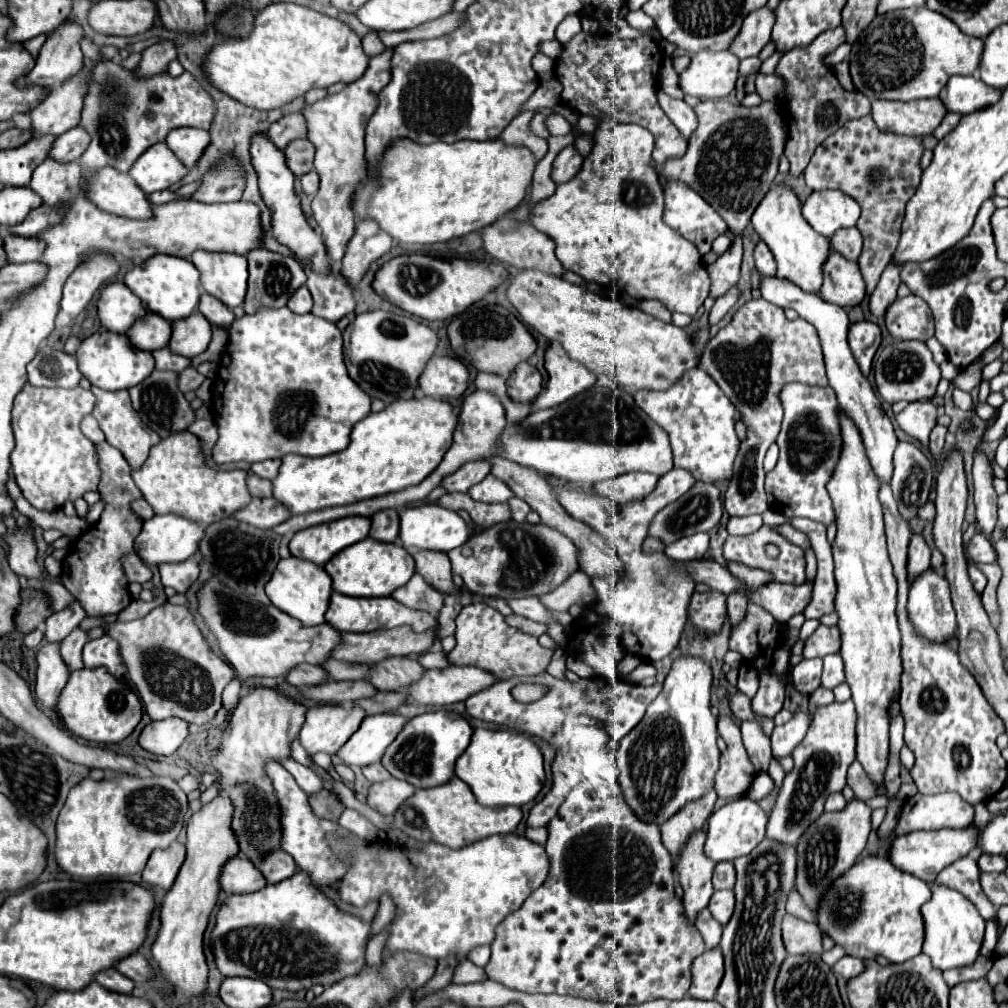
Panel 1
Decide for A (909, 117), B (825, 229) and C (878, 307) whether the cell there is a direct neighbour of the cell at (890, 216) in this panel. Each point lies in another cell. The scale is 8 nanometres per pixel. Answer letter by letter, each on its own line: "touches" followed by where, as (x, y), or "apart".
A: touches (892, 132)
B: touches (845, 194)
C: touches (879, 278)

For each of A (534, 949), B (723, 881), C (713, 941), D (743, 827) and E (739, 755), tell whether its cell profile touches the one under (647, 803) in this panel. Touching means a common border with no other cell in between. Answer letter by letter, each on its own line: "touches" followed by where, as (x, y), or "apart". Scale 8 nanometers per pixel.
A: touches (624, 798)
B: apart
C: apart
D: apart
E: touches (717, 771)

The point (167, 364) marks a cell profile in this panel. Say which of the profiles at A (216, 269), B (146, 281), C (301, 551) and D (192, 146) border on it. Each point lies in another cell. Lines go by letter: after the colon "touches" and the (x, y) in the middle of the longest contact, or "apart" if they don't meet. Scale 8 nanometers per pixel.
A: apart
B: apart
C: apart
D: apart

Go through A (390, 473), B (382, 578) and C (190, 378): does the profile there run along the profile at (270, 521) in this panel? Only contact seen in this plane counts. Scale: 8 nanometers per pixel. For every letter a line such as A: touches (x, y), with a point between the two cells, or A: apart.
A: touches (282, 505)
B: apart
C: apart

